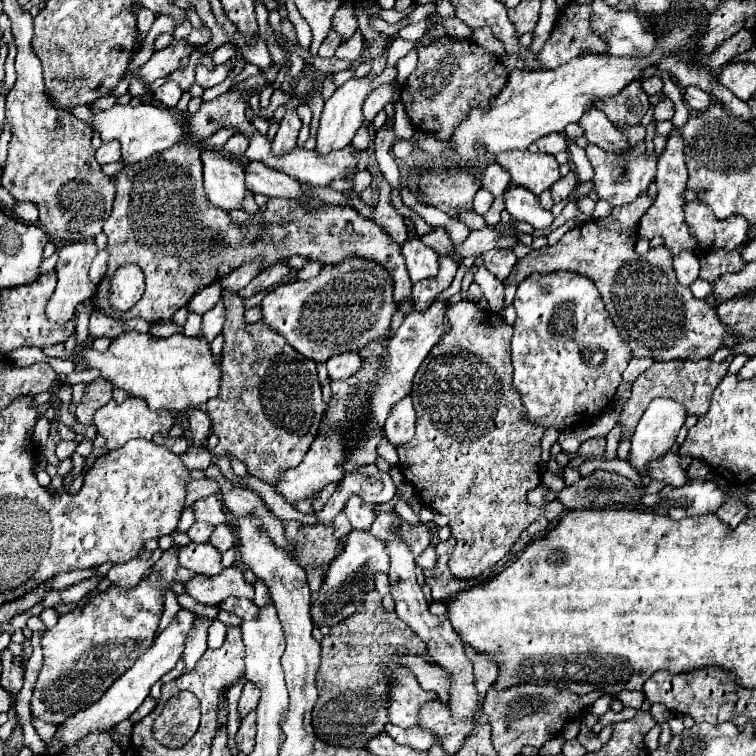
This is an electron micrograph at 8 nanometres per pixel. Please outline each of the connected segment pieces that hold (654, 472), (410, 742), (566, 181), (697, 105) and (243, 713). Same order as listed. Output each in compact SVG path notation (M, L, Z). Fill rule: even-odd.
M672 452L664 454L664 458L658 458L658 460L652 460L648 464L648 470L646 474L654 480L662 480L674 488L678 486L684 486L688 480L686 480L686 470L680 468L680 458Z
M388 724L384 728L384 732L398 744L406 744L406 746L412 746L414 750L422 750L426 752L434 740L432 740L432 734L428 734L428 730L422 730L418 726L412 726L412 728L398 728L394 724Z
M570 170L566 176L562 176L552 188L550 188L550 194L552 194L552 200L554 202L560 202L564 198L568 198L568 194L578 186L578 178L576 178L576 172Z
M688 86L688 88L684 88L684 96L682 96L682 98L684 98L686 106L692 108L692 110L696 110L696 112L702 112L702 110L706 110L706 108L712 104L710 94L704 92L704 90L700 90L698 86Z
M246 682L242 696L238 700L238 718L244 720L256 708L258 700L260 700L260 692L256 690L256 686L252 686L252 682Z

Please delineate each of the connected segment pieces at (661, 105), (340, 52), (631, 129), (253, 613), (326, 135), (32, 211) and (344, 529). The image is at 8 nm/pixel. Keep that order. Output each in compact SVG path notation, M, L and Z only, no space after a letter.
M664 98L654 106L654 120L658 120L658 122L672 120L672 116L674 116L674 104L670 98Z
M356 32L350 40L342 42L336 50L336 58L342 58L342 60L356 60L362 52L362 44L364 44L364 36L362 32Z
M642 124L628 126L628 130L624 130L624 134L628 134L628 138L630 138L630 148L634 148L638 142L644 140L644 136L646 136L646 128L644 128Z
M228 598L220 604L220 608L240 616L242 620L254 620L258 618L258 606L252 602L252 600L246 600L246 598Z
M384 68L384 72L376 78L370 78L370 76L364 76L364 78L352 78L348 80L346 84L342 84L330 100L326 100L324 104L324 112L322 112L322 118L320 118L320 128L318 128L318 134L316 134L316 152L320 156L332 152L332 150L342 150L346 146L352 144L352 138L356 134L356 130L362 126L364 122L364 116L360 114L362 110L362 104L364 104L364 98L376 88L376 86L382 86L382 84L390 84L394 80L394 68Z
M18 202L18 206L14 208L14 216L24 222L24 224L36 224L36 218L38 218L38 210L36 206L30 206L30 202Z
M340 512L336 518L334 518L334 528L336 528L336 538L344 538L350 530L352 530L352 526L350 526L350 522L348 522L348 518L346 518L346 514L344 512Z

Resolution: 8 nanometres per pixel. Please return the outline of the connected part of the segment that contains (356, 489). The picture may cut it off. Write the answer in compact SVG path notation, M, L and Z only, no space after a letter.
M374 464L360 466L360 470L356 470L356 472L346 472L346 476L338 484L336 492L330 496L324 510L320 514L316 514L318 522L320 524L332 522L332 518L346 506L346 502L352 494L364 498L364 502L368 502L368 504L382 504L382 502L392 500L392 496L396 494L396 486L394 486L390 474L380 472Z

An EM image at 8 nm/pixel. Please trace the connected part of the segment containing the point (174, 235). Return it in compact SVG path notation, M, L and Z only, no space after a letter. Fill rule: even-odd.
M178 142L138 164L124 162L122 170L112 176L112 182L116 186L114 208L102 228L108 238L108 270L92 296L92 304L116 320L142 318L150 324L170 320L176 310L188 304L192 294L228 276L242 264L260 258L260 268L266 270L294 254L322 264L336 264L346 256L372 258L392 274L398 304L412 296L412 282L400 246L382 228L350 206L270 198L266 206L258 208L252 220L242 224L232 222L230 214L212 206L204 194L202 160L196 144ZM128 262L140 264L146 276L146 292L130 312L118 312L108 306L108 286L116 268Z

